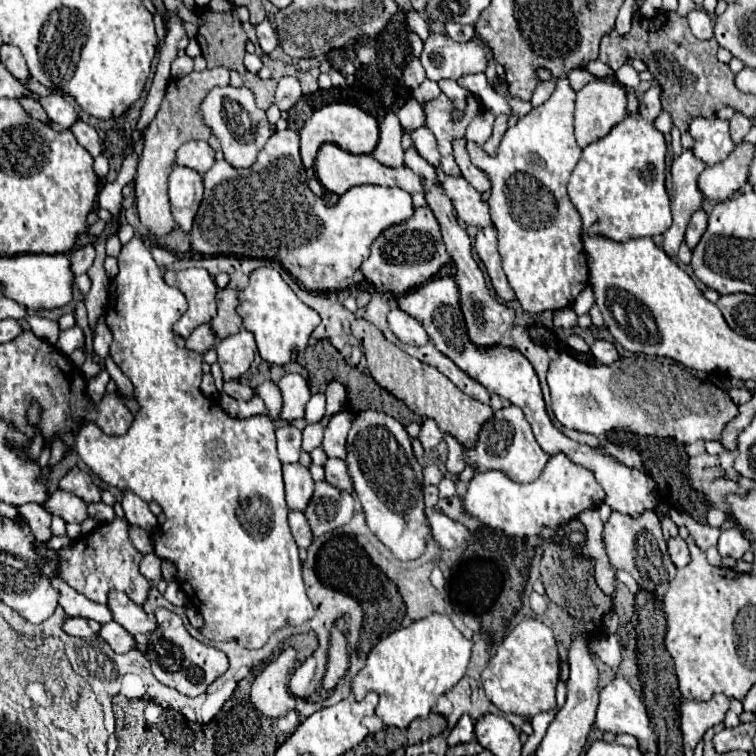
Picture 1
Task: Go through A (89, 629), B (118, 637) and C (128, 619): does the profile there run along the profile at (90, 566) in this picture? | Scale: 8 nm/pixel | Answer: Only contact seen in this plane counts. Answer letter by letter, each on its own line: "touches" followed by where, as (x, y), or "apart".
A: apart
B: apart
C: touches (124, 593)

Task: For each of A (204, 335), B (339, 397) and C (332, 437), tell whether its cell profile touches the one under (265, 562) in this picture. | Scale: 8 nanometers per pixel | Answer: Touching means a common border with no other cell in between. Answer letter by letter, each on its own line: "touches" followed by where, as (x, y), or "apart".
A: touches (193, 351)
B: apart
C: apart

